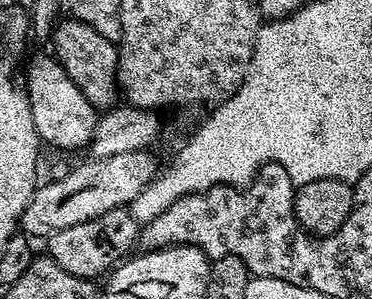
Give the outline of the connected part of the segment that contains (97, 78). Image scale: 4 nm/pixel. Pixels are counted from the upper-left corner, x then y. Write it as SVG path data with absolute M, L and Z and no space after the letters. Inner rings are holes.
M63 18L56 23L53 33L55 42L54 59L69 74L69 78L89 98L89 102L97 110L107 110L116 103L117 96L117 69L119 68L119 53L116 45L105 42L93 26L74 18ZM67 19L67 20L66 20ZM115 100L115 101L114 101Z

